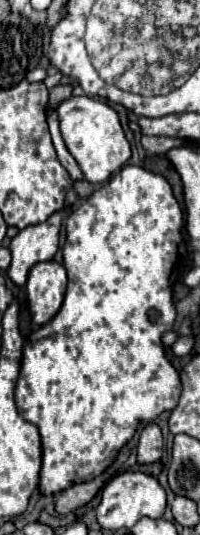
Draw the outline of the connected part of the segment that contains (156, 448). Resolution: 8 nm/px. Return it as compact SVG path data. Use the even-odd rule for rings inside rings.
M151 423L143 429L139 445L137 445L137 461L139 463L155 463L163 455L163 437L161 429Z

